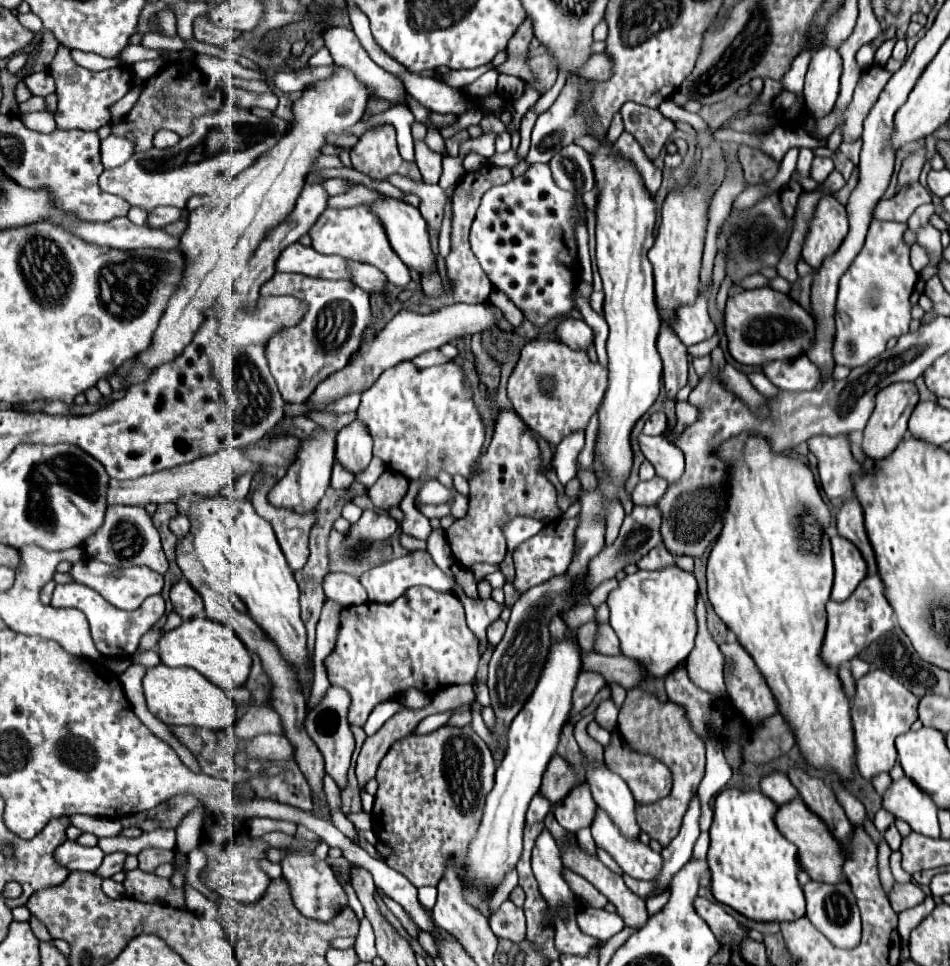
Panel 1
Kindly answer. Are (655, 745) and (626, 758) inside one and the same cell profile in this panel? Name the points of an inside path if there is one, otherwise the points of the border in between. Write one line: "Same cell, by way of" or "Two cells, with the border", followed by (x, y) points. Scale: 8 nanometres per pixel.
Two cells, with the border (617, 729), (618, 733), (633, 750), (655, 756), (664, 765), (667, 765), (672, 772), (672, 790), (666, 798), (654, 804), (636, 805)

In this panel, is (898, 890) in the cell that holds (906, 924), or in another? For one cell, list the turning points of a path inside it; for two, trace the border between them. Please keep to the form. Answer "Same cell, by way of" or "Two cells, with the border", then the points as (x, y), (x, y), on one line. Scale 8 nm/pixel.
Two cells, with the border (898, 915), (901, 915), (905, 910), (911, 909), (913, 908), (913, 906), (917, 906), (917, 904), (923, 902), (926, 896)

